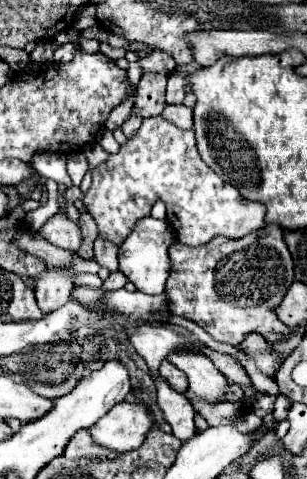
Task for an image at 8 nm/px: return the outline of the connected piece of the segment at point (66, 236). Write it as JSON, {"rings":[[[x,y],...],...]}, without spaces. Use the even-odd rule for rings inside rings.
{"rings":[[[56,214],[52,216],[40,230],[40,234],[54,246],[70,250],[70,252],[78,252],[80,244],[82,244],[82,232],[80,226],[74,224],[68,216],[64,214]]]}

